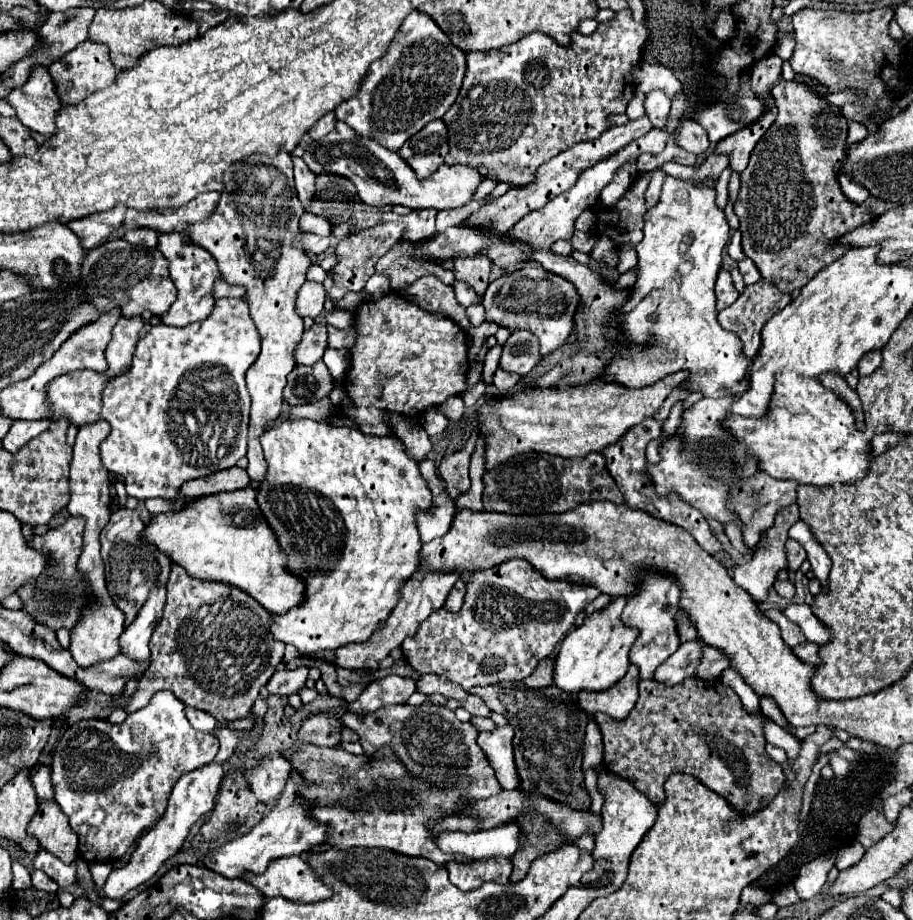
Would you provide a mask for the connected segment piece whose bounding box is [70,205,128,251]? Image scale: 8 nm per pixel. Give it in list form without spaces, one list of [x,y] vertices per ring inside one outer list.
[[[116,205],[110,211],[102,211],[102,213],[94,213],[70,221],[70,229],[78,233],[82,247],[90,251],[98,245],[104,245],[110,239],[110,235],[122,227],[126,211],[128,211],[126,205]]]

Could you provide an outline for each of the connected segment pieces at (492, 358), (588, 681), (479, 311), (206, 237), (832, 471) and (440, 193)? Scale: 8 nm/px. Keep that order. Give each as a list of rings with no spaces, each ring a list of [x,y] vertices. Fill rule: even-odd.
[[[496,344],[492,349],[488,350],[485,355],[482,375],[486,384],[492,383],[493,375],[498,369],[501,353],[502,346]]]
[[[622,597],[614,599],[606,609],[590,615],[582,627],[572,629],[556,655],[554,661],[554,685],[566,693],[580,691],[606,691],[614,687],[628,671],[628,653],[634,645],[638,631],[620,623]]]
[[[472,303],[472,305],[466,309],[466,313],[468,313],[468,317],[470,317],[470,321],[472,321],[474,325],[480,325],[480,323],[484,321],[484,305],[482,305],[482,303]]]
[[[280,153],[278,157],[246,157],[246,161],[238,161],[238,165],[232,165],[224,173],[224,193],[222,203],[214,211],[214,217],[210,221],[202,221],[198,225],[190,225],[188,233],[190,239],[198,245],[202,245],[206,251],[214,255],[218,261],[222,279],[228,285],[240,285],[246,289],[244,301],[248,303],[250,317],[262,337],[262,351],[258,357],[258,363],[254,363],[246,373],[246,385],[252,397],[252,409],[250,409],[250,433],[248,433],[248,475],[254,481],[262,481],[266,475],[266,461],[260,445],[260,435],[272,425],[274,419],[278,419],[282,409],[282,389],[286,387],[286,375],[296,367],[294,361],[294,345],[298,343],[298,337],[302,335],[302,317],[296,313],[296,293],[306,283],[306,269],[310,267],[310,257],[292,247],[292,235],[298,231],[298,219],[304,213],[298,195],[294,193],[294,179],[292,179],[292,159],[288,153]]]
[[[778,375],[774,401],[762,425],[748,429],[742,417],[728,417],[726,425],[758,457],[760,469],[774,479],[794,479],[800,485],[816,487],[854,483],[870,473],[874,461],[870,435],[856,429],[856,415],[850,405],[814,379]]]
[[[338,121],[336,129],[314,141],[306,153],[304,163],[310,167],[312,173],[336,173],[354,181],[358,189],[358,197],[368,205],[406,205],[410,209],[458,209],[472,201],[476,189],[480,187],[484,175],[466,165],[440,165],[432,177],[426,181],[418,181],[414,171],[398,157],[396,151],[390,151],[368,137],[358,135],[346,123]]]

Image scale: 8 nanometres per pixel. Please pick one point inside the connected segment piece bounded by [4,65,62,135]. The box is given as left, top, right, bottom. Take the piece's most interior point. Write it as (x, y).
(35, 102)

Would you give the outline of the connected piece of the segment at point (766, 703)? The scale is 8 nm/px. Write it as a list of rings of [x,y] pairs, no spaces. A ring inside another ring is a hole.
[[[762,697],[762,699],[760,699],[762,713],[764,713],[766,717],[770,717],[770,719],[778,721],[778,725],[784,725],[784,727],[786,727],[786,731],[790,731],[790,729],[788,729],[788,721],[786,721],[786,717],[782,717],[782,711],[780,711],[780,709],[778,709],[778,705],[774,705],[774,703],[776,703],[774,699],[770,699],[770,697]]]

